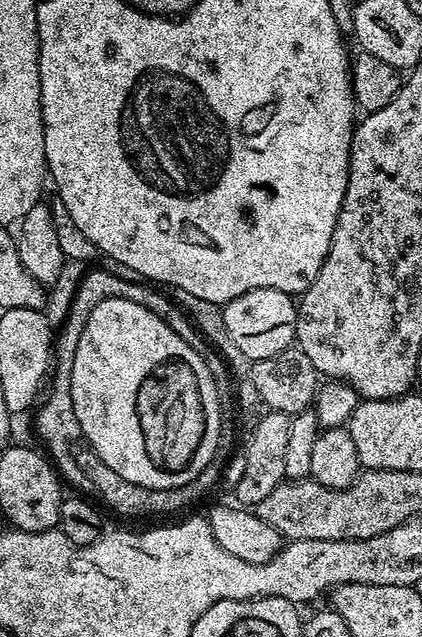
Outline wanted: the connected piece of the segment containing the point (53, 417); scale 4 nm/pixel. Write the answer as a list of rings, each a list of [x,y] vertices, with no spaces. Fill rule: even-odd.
[[[96,270],[93,274],[86,275],[84,283],[77,288],[76,295],[73,296],[72,303],[68,306],[68,315],[65,316],[60,330],[58,326],[58,333],[54,338],[54,369],[50,374],[52,391],[49,392],[48,399],[46,399],[46,394],[46,397],[39,403],[38,409],[35,411],[35,414],[37,414],[36,420],[34,420],[34,430],[44,430],[44,434],[52,434],[52,426],[64,426],[64,438],[68,438],[68,434],[72,434],[72,438],[80,442],[76,437],[78,416],[74,412],[74,400],[68,390],[70,388],[70,372],[74,372],[74,352],[78,352],[78,336],[82,336],[82,328],[86,328],[86,320],[90,320],[90,312],[94,312],[94,308],[98,308],[98,304],[106,296],[109,298],[135,298],[147,310],[157,314],[172,331],[178,336],[182,336],[182,340],[186,340],[186,344],[190,344],[190,348],[194,348],[194,352],[198,352],[198,356],[202,356],[206,368],[212,374],[212,379],[216,385],[216,394],[219,396],[221,403],[228,404],[228,401],[233,401],[234,378],[230,373],[230,367],[224,361],[224,357],[220,355],[219,350],[196,329],[192,319],[176,305],[169,295],[167,298],[166,295],[159,294],[156,291],[159,289],[155,285],[141,284],[123,273],[120,274],[107,274],[104,270]],[[123,276],[129,279],[123,278]],[[131,280],[137,283],[131,282]],[[139,284],[144,286],[139,286]]]

